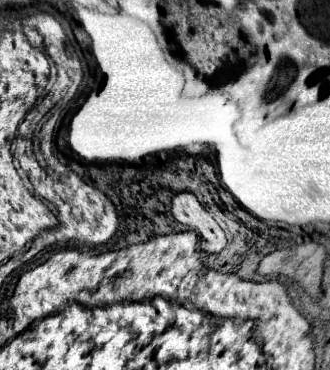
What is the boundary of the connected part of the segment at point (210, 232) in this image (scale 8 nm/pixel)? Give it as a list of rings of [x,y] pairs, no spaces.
[[[191,192],[175,194],[173,204],[171,204],[171,214],[175,216],[177,222],[189,226],[191,230],[195,230],[199,234],[201,248],[205,252],[217,254],[225,248],[225,244],[227,244],[225,232],[213,220],[213,216],[203,208],[203,204],[195,198],[195,194],[191,194]]]

